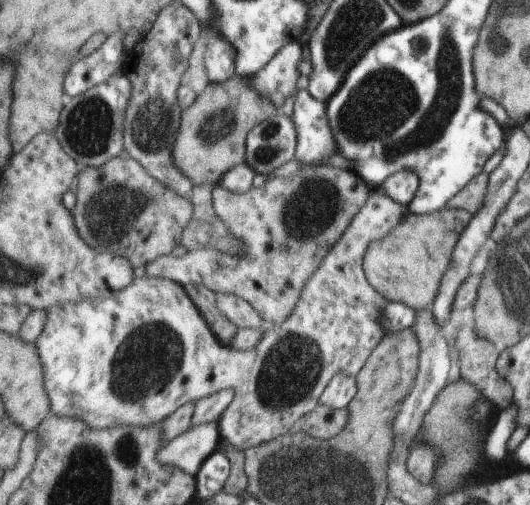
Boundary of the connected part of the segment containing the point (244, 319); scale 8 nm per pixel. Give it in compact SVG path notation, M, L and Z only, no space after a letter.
M221 292L215 293L215 296L218 311L238 329L254 330L265 325L258 311L243 298Z

